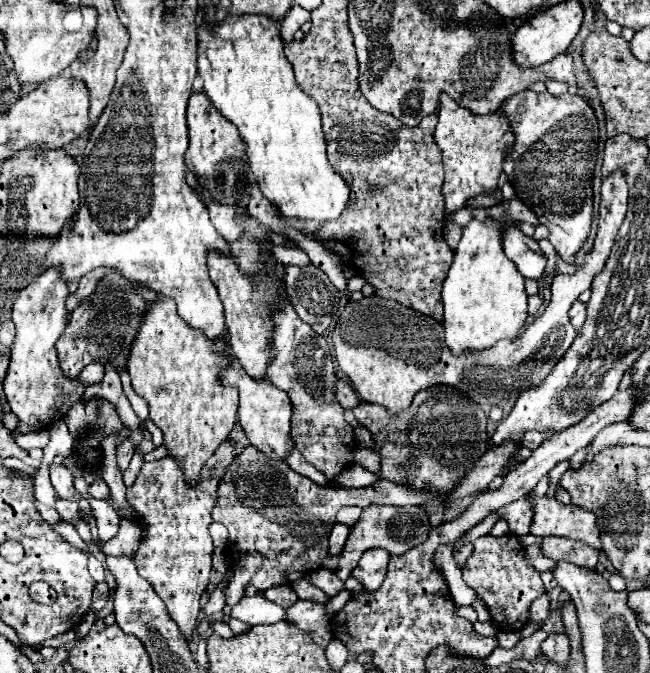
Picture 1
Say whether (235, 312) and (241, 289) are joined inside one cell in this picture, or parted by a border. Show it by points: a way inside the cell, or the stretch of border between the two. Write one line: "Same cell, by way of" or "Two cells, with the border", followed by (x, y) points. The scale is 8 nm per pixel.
Same cell, by way of (235, 302)

